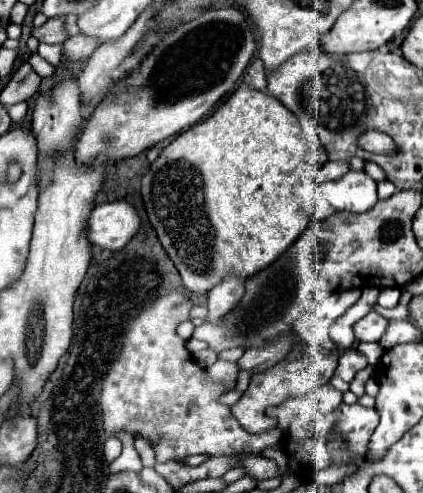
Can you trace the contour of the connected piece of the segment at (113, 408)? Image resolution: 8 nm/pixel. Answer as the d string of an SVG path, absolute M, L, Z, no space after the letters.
M172 290L130 322L122 350L102 384L104 430L110 436L126 430L134 438L148 440L158 462L184 460L192 454L260 454L264 448L276 446L282 440L278 428L264 434L248 434L236 422L230 408L218 402L226 386L208 382L204 370L186 350L186 342L176 334L178 324L188 320L192 306L184 292Z

